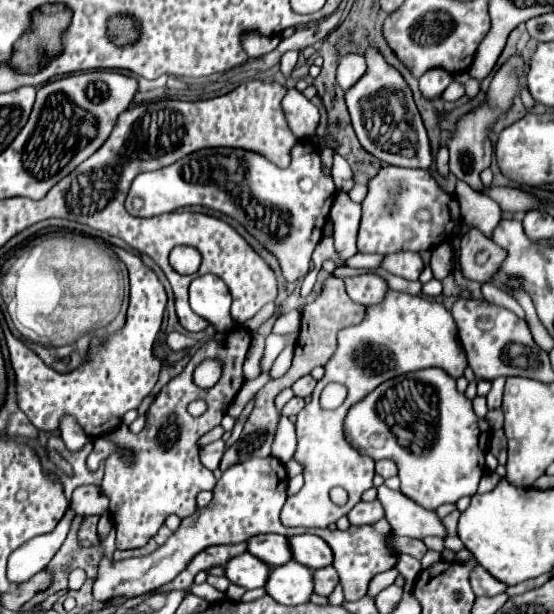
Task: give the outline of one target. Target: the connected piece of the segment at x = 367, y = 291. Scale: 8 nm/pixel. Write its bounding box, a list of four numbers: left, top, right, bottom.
[346,277,388,305]

